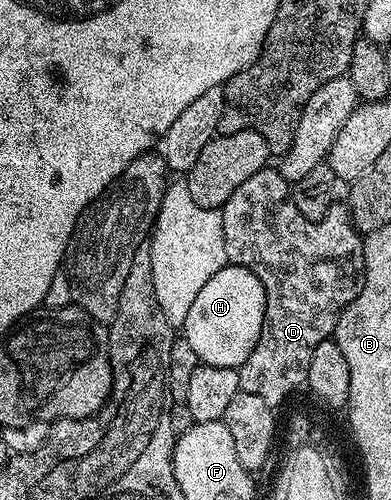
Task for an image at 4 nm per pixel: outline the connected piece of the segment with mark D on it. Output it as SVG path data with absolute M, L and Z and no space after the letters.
M273 167L260 169L255 175L251 175L251 179L247 179L247 183L242 183L235 190L235 195L231 195L231 199L227 199L227 203L221 206L219 212L223 219L223 247L229 256L228 264L247 267L247 271L254 273L259 279L259 283L263 283L265 288L265 318L263 319L263 327L259 331L259 339L255 343L251 355L247 355L245 362L236 368L239 375L239 387L242 393L259 395L259 399L263 399L271 406L283 405L285 394L292 391L293 385L297 385L301 381L301 377L304 377L305 364L309 359L311 348L330 340L336 334L337 321L341 318L342 311L357 298L359 291L363 287L365 282L365 242L363 234L354 227L353 220L349 214L348 204L345 203L334 203L327 211L327 215L323 215L317 221L312 221L303 215L299 215L299 207L295 207L293 202L290 182L286 181L285 176Z

